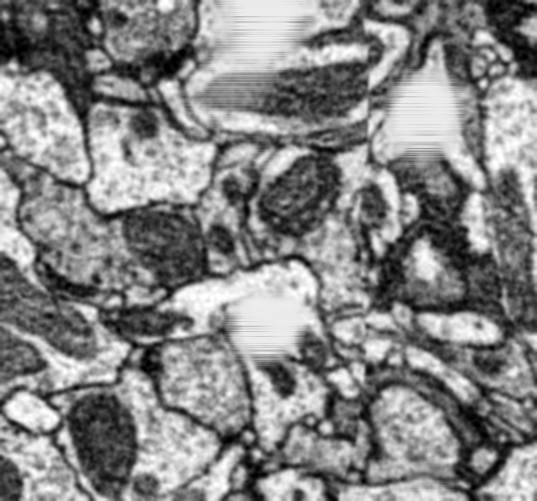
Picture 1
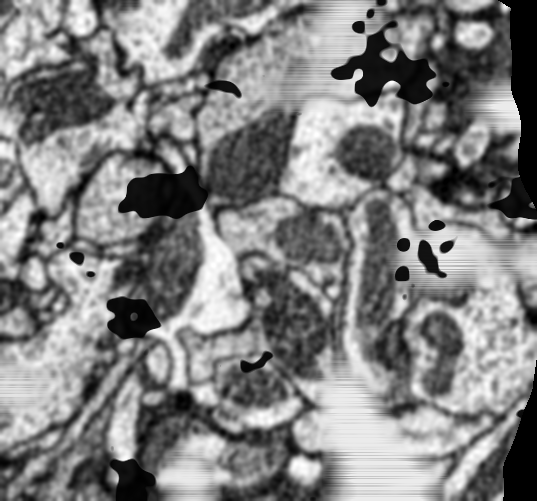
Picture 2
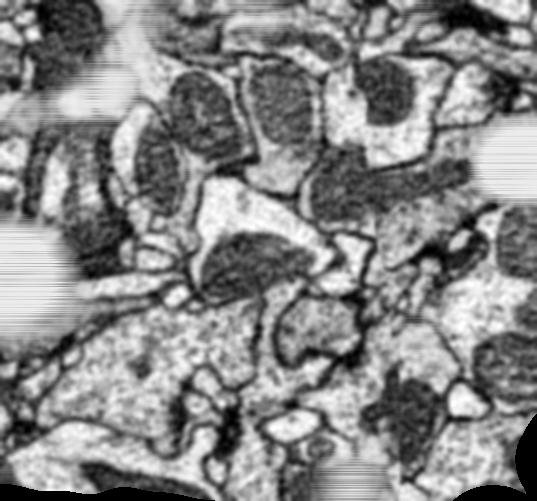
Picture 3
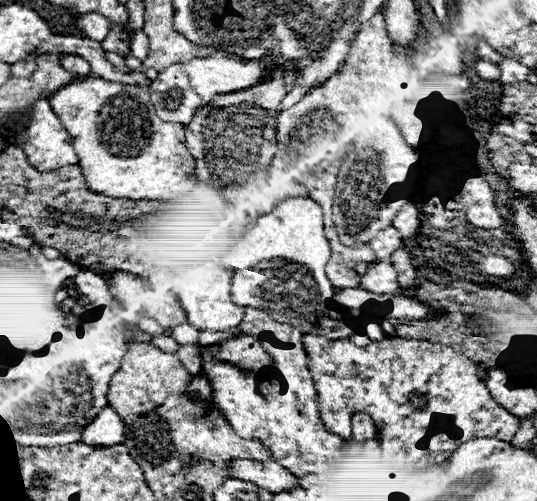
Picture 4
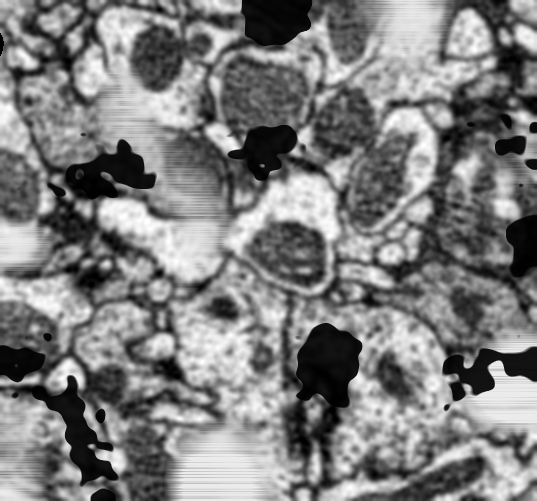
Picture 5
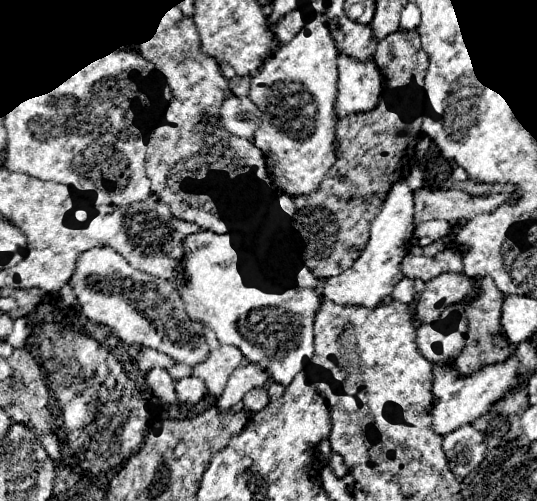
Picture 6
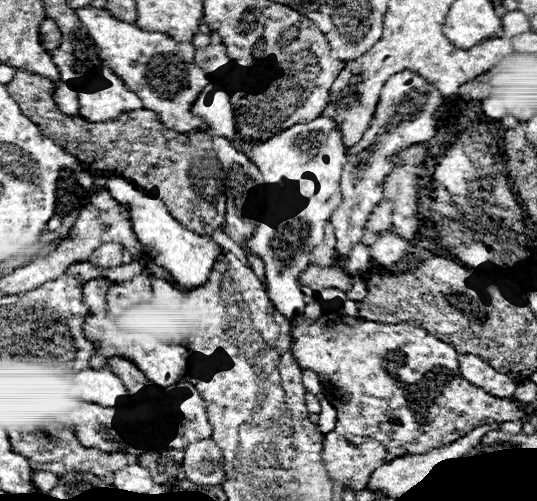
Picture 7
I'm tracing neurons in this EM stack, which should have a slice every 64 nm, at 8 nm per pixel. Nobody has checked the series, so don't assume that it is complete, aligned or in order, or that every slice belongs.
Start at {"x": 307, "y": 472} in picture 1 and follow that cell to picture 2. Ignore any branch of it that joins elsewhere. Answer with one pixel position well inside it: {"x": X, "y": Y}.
{"x": 2, "y": 262}

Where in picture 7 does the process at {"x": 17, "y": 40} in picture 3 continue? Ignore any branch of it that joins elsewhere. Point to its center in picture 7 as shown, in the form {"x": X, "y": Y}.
{"x": 413, "y": 35}

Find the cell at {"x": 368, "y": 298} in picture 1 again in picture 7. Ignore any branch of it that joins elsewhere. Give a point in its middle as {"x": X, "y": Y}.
{"x": 391, "y": 248}

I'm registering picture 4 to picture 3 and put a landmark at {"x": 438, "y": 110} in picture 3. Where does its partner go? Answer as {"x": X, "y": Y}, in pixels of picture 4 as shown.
{"x": 74, "y": 150}

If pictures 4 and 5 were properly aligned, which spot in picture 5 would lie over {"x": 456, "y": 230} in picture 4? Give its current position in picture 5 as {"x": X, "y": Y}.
{"x": 469, "y": 220}

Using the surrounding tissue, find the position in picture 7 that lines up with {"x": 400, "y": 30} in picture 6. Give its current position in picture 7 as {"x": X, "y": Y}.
{"x": 25, "y": 78}

